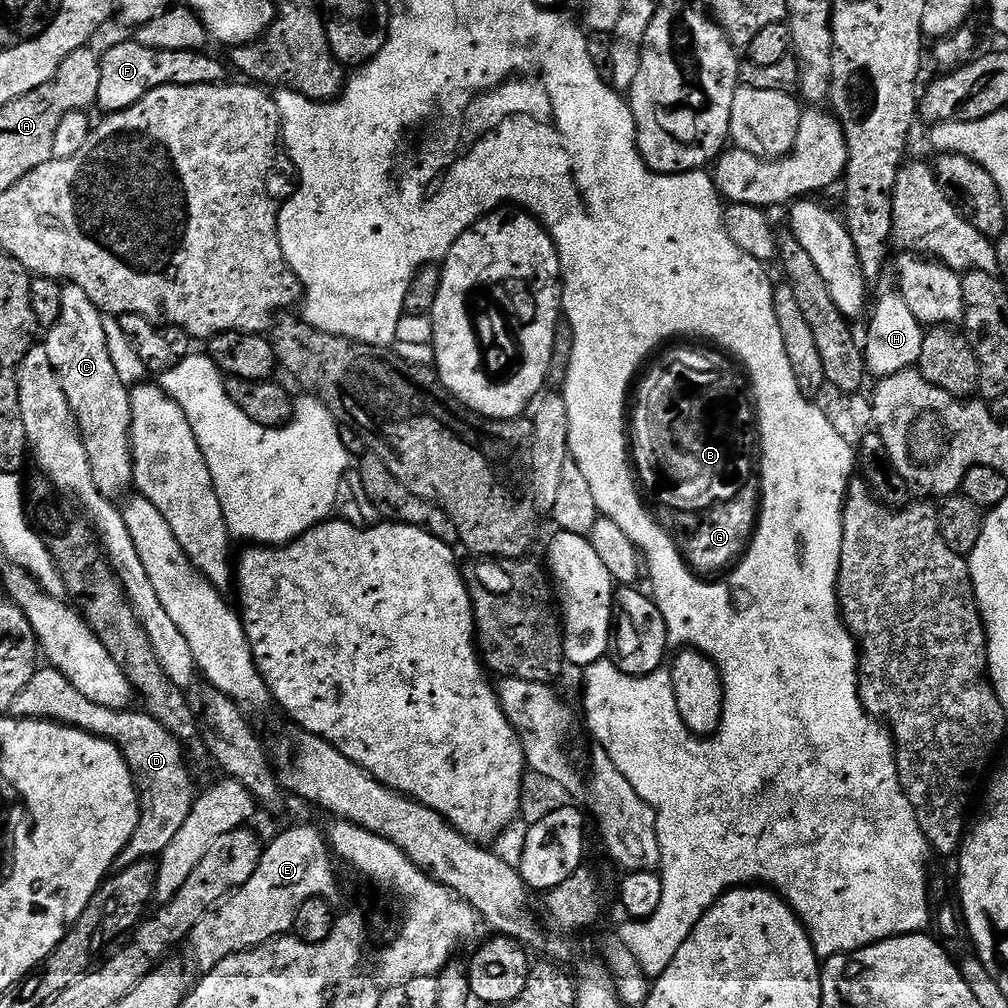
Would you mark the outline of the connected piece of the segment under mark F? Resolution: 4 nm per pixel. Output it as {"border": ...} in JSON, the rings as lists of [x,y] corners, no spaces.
{"border":[[[135,42],[116,44],[108,53],[100,56],[102,79],[98,81],[96,104],[101,113],[121,112],[134,106],[146,93],[167,84],[194,86],[195,84],[218,84],[225,79],[224,68],[207,51],[154,50]]]}

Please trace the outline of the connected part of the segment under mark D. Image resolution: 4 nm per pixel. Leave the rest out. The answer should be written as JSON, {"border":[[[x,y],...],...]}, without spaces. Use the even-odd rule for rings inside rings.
{"border":[[[51,666],[41,667],[26,682],[22,694],[14,698],[11,715],[29,720],[55,720],[57,724],[71,724],[95,736],[102,736],[112,744],[120,747],[121,754],[132,771],[136,780],[136,790],[140,793],[140,821],[130,838],[130,842],[116,859],[117,869],[130,866],[134,862],[152,860],[170,846],[174,834],[182,830],[186,818],[192,809],[192,802],[196,799],[197,789],[192,789],[193,773],[186,759],[185,745],[162,726],[153,716],[143,710],[121,710],[110,706],[98,706],[78,690],[58,671]]]}

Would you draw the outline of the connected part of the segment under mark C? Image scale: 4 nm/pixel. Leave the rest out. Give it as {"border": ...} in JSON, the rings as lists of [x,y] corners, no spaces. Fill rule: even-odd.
{"border":[[[65,283],[61,296],[62,314],[56,325],[47,329],[48,341],[43,341],[42,347],[48,352],[50,366],[56,371],[66,402],[70,402],[98,490],[109,498],[123,497],[133,487],[132,441],[128,439],[132,429],[130,388],[124,385],[116,369],[113,349],[106,346],[106,330],[102,330],[104,316],[94,302],[90,302],[86,290]]]}

